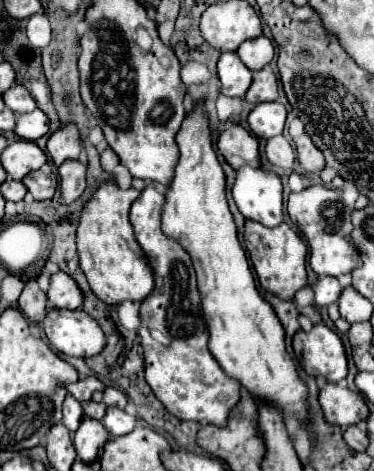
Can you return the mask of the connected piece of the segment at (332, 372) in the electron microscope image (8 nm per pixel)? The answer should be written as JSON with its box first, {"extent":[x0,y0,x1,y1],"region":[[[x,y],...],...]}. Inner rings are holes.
{"extent":[293,322,347,382],"region":[[[321,322],[309,332],[295,332],[293,352],[305,372],[311,376],[323,376],[327,382],[339,382],[347,376],[347,356],[343,342]]]}

